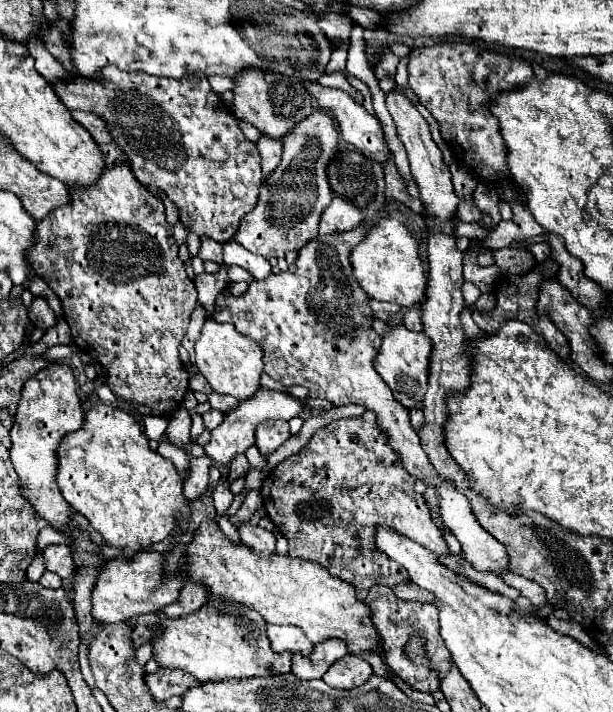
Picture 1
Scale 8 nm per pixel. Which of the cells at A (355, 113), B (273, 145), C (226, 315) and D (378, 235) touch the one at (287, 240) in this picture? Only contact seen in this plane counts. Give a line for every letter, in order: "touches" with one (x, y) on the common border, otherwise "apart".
A: touches (334, 119)
B: touches (280, 159)
C: touches (307, 242)
D: apart

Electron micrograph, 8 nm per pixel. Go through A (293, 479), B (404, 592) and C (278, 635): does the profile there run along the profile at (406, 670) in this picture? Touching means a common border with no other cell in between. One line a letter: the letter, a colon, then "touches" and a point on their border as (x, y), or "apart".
A: touches (382, 584)
B: touches (408, 599)
C: apart

